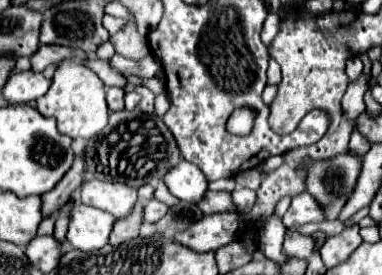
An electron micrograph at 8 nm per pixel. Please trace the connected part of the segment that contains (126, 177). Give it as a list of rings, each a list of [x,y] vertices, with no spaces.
[[[129,110],[111,112],[107,126],[101,130],[101,134],[87,140],[83,152],[87,176],[93,174],[93,178],[119,182],[133,188],[139,188],[143,184],[155,186],[161,176],[169,168],[173,168],[177,160],[181,160],[181,154],[177,152],[177,142],[173,140],[173,134],[169,132],[169,128],[165,128],[159,116]]]

